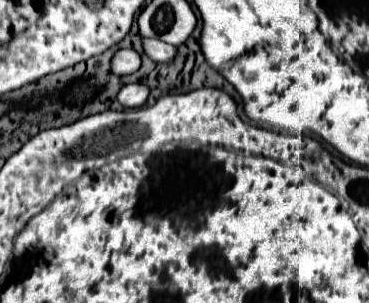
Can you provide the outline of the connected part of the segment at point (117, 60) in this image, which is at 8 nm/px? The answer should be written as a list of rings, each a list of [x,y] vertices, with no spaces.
[[[121,49],[111,59],[111,71],[115,75],[121,75],[121,77],[135,73],[139,67],[141,67],[141,57],[133,49]]]

